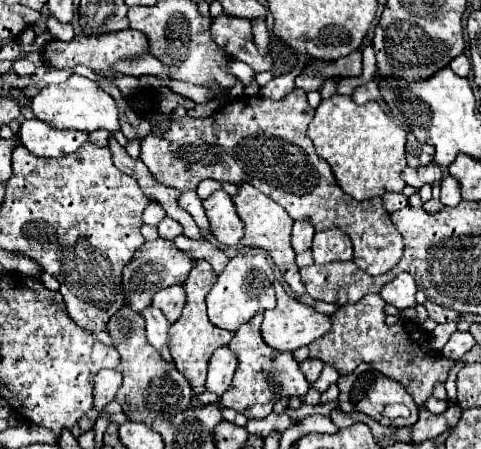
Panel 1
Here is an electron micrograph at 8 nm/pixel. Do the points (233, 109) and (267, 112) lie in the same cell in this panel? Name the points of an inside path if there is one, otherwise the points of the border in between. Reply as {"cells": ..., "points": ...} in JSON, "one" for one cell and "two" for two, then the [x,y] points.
{"cells":"one","points":[[252,103],[264,115]]}

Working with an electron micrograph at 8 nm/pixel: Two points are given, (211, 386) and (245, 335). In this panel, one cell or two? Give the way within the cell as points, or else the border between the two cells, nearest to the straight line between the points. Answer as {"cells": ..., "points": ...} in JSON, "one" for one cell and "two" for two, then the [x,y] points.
{"cells":"two","points":[[220,396],[230,387],[237,368],[236,355],[229,351],[227,346]]}

